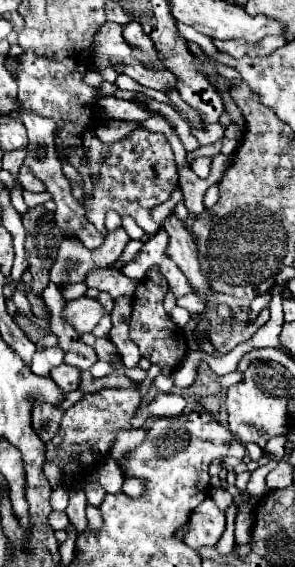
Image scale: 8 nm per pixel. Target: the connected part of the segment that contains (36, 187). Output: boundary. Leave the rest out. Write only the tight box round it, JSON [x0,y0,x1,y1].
[19,165,45,193]

